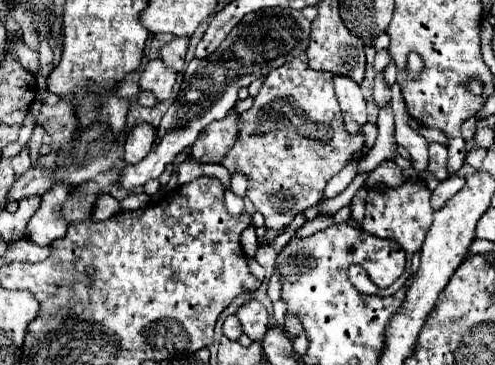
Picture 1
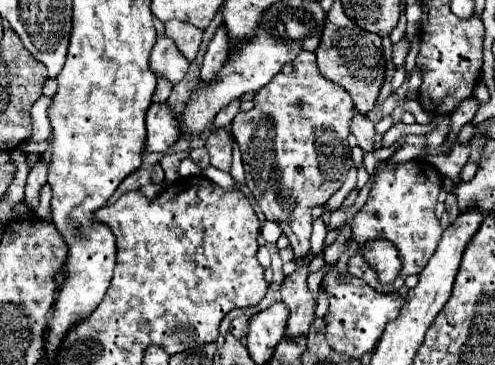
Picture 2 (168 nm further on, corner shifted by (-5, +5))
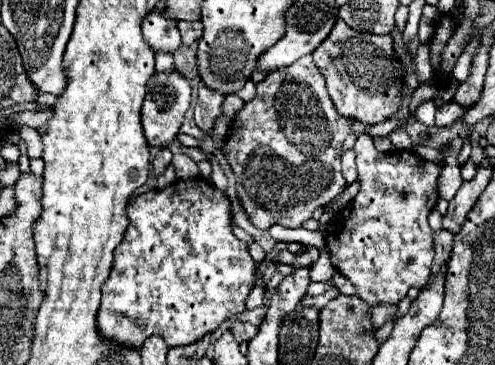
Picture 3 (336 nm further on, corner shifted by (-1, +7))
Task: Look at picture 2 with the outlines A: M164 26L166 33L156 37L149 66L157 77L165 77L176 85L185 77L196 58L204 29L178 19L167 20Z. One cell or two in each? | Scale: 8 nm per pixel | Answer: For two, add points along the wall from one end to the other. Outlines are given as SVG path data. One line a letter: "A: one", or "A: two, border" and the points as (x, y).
A: two, border (166, 32), (177, 48), (190, 63)

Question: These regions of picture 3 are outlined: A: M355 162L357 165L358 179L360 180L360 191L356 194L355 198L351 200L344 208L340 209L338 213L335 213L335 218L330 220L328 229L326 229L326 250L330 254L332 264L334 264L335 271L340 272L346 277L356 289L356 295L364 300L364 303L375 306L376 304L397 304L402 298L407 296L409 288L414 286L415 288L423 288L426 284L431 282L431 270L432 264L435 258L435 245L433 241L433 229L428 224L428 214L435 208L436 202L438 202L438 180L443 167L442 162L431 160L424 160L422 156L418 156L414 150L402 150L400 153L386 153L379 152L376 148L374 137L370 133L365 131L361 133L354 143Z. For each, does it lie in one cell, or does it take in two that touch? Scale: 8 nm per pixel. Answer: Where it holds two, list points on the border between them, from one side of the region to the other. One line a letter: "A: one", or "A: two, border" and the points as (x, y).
A: one

